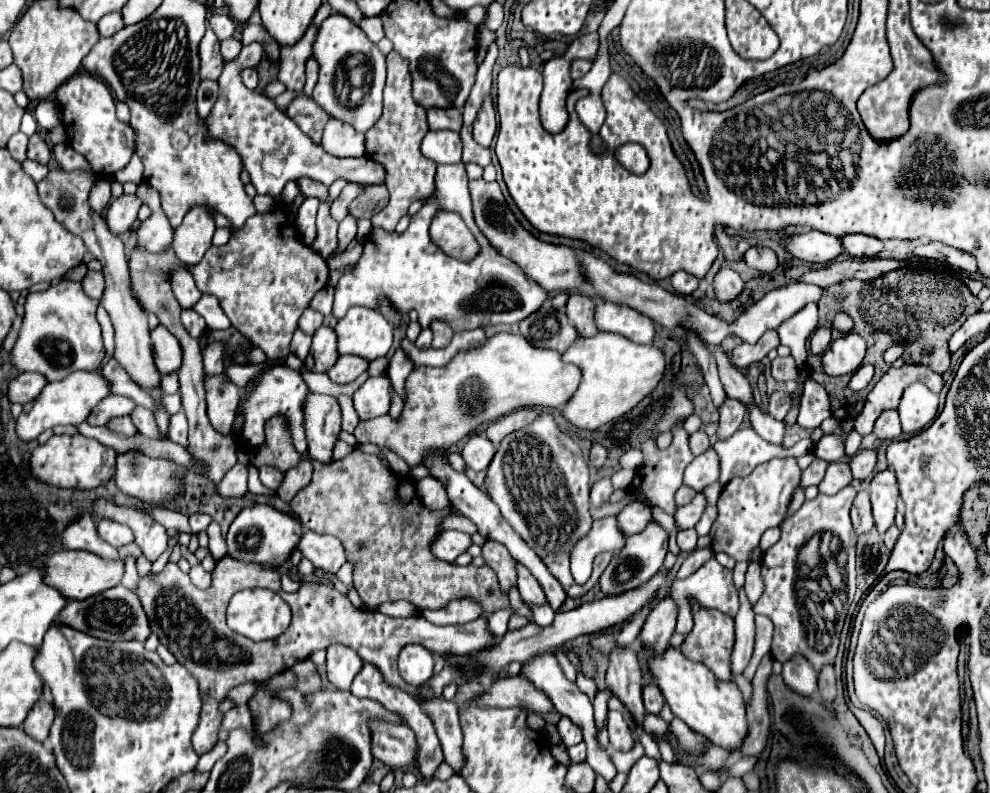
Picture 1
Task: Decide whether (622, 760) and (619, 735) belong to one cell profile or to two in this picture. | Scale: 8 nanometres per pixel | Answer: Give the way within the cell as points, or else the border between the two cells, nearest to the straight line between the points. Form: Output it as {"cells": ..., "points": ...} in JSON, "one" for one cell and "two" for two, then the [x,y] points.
{"cells":"two","points":[[610,750],[627,752],[628,750],[632,749],[632,746],[635,744],[635,739]]}

